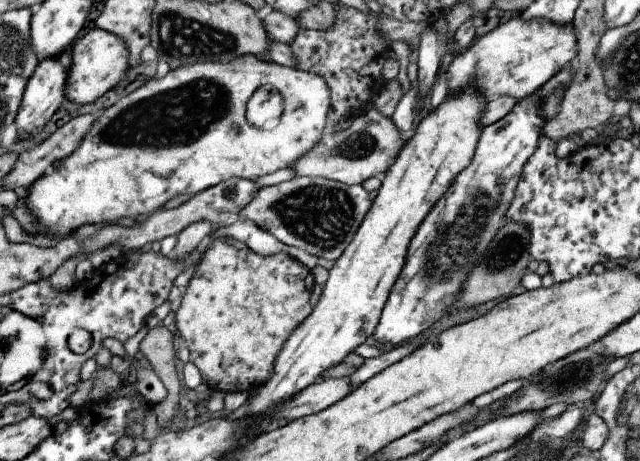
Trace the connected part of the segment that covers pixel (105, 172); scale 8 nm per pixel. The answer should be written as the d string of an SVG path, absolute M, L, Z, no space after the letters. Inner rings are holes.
M243 55L237 57L234 61L226 63L207 60L205 62L192 62L191 64L180 66L177 70L167 71L167 74L163 78L149 79L144 85L141 85L116 103L103 109L101 114L95 119L92 127L88 129L87 134L84 134L79 146L68 157L61 159L59 161L60 164L55 169L47 170L45 174L41 175L27 187L29 192L23 207L33 213L39 224L45 226L45 236L59 240L69 235L71 230L79 228L81 224L109 222L109 220L117 220L121 216L134 218L137 214L147 214L147 212L152 212L162 207L167 200L174 196L181 196L181 194L196 195L202 190L215 186L217 183L231 177L251 181L263 174L271 174L279 170L279 168L291 167L293 163L302 157L302 154L307 153L313 145L316 145L317 141L320 141L320 138L328 129L326 127L326 118L330 109L329 99L329 87L320 76L313 73L306 73L305 71L297 71L291 67L284 67L271 60L264 61L255 55ZM261 86L274 88L280 94L282 100L282 113L279 117L278 125L268 131L251 126L244 117L246 102L253 92L261 88Z

